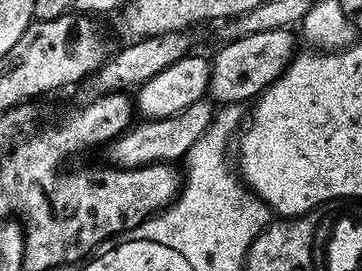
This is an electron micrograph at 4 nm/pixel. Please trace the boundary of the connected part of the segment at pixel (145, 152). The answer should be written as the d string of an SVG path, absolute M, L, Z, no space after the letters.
M206 100L199 104L191 104L181 114L173 118L159 119L157 121L146 121L143 126L130 129L120 138L108 143L110 167L118 170L142 170L145 166L156 166L158 164L177 164L188 159L199 141L209 130L215 119L215 109L212 101Z

